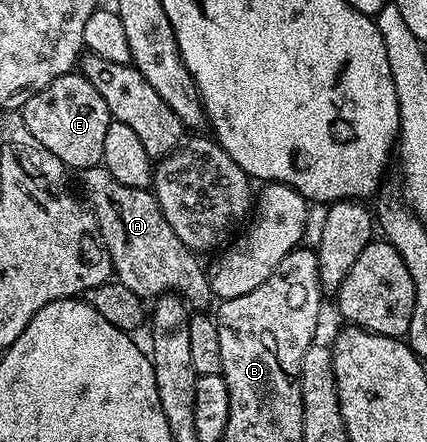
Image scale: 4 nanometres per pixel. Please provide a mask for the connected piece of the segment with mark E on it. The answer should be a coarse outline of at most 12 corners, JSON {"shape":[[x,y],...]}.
{"shape":[[74,70],[20,111],[67,169],[102,164],[112,117]]}

